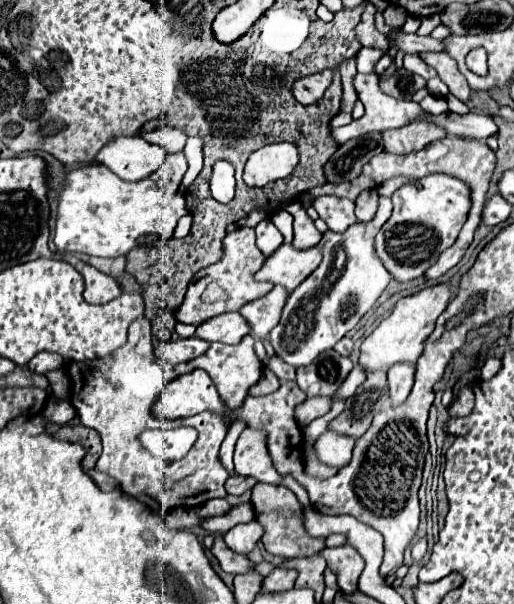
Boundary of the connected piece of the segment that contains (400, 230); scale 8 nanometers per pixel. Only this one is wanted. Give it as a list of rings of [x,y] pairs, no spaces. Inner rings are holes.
[[[430,174],[420,178],[420,188],[408,184],[396,190],[392,202],[392,216],[376,236],[376,254],[396,280],[408,282],[424,276],[438,256],[456,242],[472,206],[470,188],[454,176]]]

